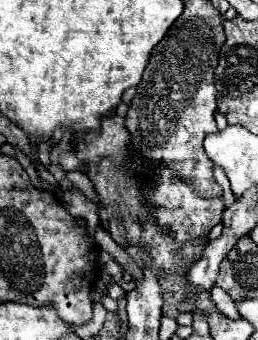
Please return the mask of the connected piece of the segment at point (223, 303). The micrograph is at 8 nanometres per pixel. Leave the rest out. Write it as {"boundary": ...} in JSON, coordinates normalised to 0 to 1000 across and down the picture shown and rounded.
{"boundary":[[[826,841],[826,847],[818,847],[818,871],[826,871],[826,882],[841,888],[841,906],[849,906],[864,924],[880,924],[880,929],[903,935],[903,941],[926,941],[926,935],[934,935],[934,924],[919,918],[911,888],[895,882],[895,871],[888,871],[880,859],[864,859],[849,841]]]}

